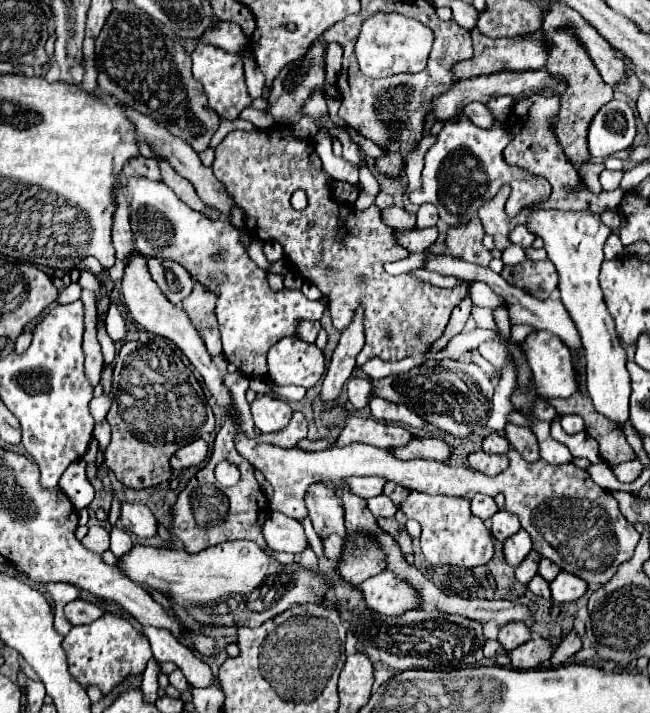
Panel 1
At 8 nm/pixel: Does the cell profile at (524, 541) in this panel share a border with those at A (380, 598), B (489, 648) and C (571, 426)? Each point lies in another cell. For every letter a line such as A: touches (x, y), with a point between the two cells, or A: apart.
A: apart
B: apart
C: apart

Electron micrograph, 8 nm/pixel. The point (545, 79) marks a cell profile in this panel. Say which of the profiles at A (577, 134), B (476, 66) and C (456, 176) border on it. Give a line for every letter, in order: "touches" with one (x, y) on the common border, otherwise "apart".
A: touches (557, 79)
B: touches (498, 72)
C: touches (453, 119)

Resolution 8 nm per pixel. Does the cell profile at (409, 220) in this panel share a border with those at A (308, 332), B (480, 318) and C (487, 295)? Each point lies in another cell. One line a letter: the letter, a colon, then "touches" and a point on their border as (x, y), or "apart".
A: apart
B: apart
C: apart

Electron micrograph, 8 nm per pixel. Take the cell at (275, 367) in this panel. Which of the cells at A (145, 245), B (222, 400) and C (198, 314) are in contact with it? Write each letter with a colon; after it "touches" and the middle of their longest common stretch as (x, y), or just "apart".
A: touches (268, 351)
B: apart
C: apart

